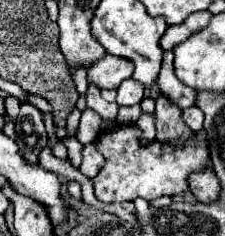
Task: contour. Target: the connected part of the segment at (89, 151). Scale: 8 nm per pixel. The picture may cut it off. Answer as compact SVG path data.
M96 141L84 145L82 149L82 165L80 165L80 173L86 175L86 177L96 177L98 171L102 169L104 165L104 157L100 155L100 151L96 149Z

